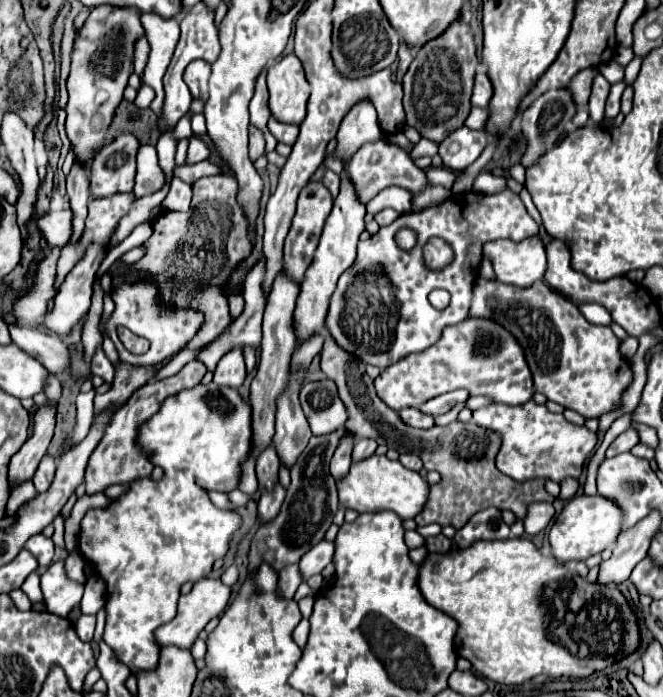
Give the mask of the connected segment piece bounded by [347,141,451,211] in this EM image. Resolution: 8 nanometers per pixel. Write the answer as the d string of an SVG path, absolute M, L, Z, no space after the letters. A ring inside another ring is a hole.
M377 141L377 143L363 145L347 161L347 175L349 175L349 181L355 187L355 193L359 195L359 201L363 205L367 205L379 191L383 191L385 187L391 187L391 185L405 187L413 193L413 211L423 211L427 207L437 207L439 203L445 203L447 199L451 199L451 191L447 187L429 183L425 169L419 169L401 147L397 147L393 143L387 143L387 141Z

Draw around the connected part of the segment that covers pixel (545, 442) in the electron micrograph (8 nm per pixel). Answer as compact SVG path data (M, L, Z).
M527 401L519 407L507 407L505 403L493 403L473 411L473 421L479 427L491 429L499 435L501 447L497 453L497 469L517 479L579 479L587 459L597 445L597 433L583 425L569 423L561 413L547 411L545 405Z

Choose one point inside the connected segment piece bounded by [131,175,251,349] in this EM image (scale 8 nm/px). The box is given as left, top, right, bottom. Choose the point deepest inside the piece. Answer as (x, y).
(190, 255)

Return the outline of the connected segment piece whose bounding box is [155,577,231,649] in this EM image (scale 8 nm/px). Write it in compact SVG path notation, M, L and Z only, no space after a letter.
M207 577L207 579L197 581L197 583L193 585L193 589L191 589L189 595L181 595L181 599L179 599L179 609L177 609L177 617L155 631L157 643L159 643L161 647L165 647L165 645L177 645L177 647L189 649L189 647L195 643L195 639L199 637L199 633L205 629L205 625L207 625L211 619L221 617L229 603L231 603L231 587L227 587L221 579L211 579L211 577Z

